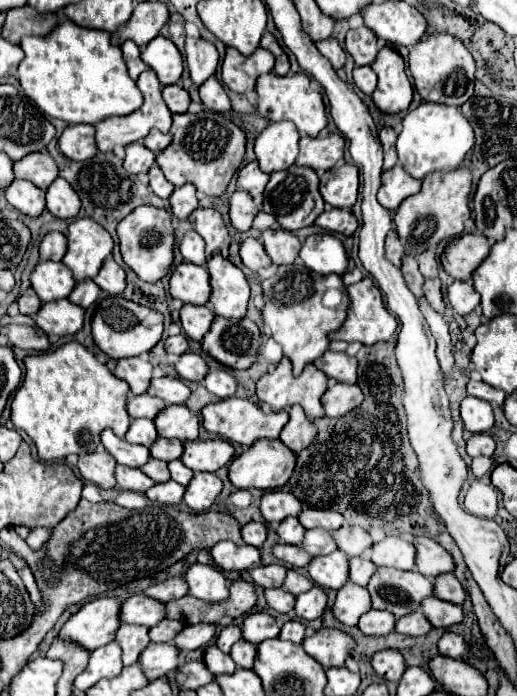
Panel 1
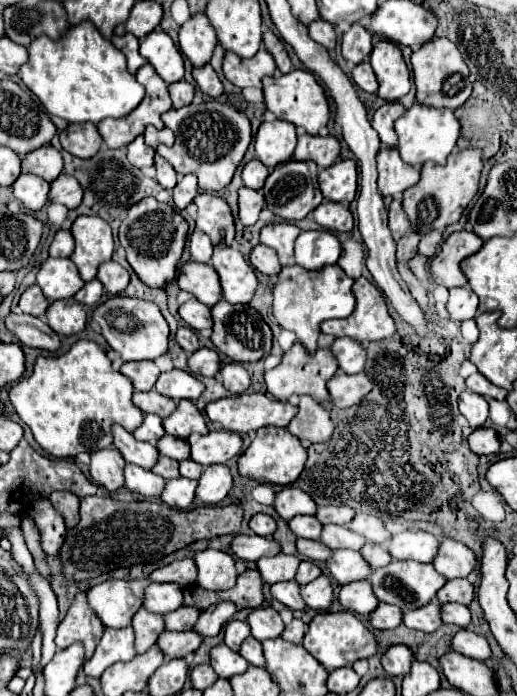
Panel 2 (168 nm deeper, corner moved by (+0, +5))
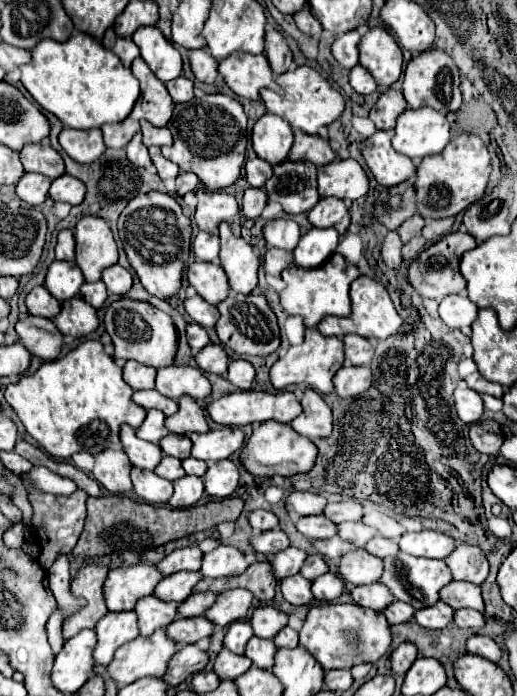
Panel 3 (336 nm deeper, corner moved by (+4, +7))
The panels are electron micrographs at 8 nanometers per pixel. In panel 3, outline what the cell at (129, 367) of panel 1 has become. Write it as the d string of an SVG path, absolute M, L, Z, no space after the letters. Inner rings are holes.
M127 361L123 367L123 379L133 389L153 389L155 387L155 367L147 367L137 361Z

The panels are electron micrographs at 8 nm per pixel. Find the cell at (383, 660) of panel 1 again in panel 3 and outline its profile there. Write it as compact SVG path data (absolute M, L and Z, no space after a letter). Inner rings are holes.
M401 643L393 653L391 653L391 669L397 675L405 675L409 671L409 667L413 665L413 661L417 659L419 651L413 643Z

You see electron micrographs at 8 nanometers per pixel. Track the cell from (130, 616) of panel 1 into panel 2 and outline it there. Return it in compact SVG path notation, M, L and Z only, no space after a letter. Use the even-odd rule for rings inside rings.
M151 583L145 589L145 609L151 613L169 613L183 605L183 587L177 583Z

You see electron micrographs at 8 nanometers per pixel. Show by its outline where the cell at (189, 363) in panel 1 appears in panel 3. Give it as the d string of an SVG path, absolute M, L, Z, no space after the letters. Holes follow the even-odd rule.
M205 345L197 355L195 355L195 361L199 365L201 371L207 371L207 373L217 373L217 375L223 375L227 371L227 353L223 351L221 345Z

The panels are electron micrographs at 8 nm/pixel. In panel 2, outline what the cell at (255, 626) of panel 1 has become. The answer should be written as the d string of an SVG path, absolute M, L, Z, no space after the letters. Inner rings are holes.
M259 607L253 609L251 615L247 617L249 625L251 625L251 633L255 639L265 641L265 639L273 639L279 637L283 633L283 619L279 617L279 613L273 607Z

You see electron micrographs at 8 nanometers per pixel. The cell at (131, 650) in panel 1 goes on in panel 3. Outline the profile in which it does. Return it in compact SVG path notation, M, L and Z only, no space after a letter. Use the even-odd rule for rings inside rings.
M153 595L143 597L135 605L135 613L139 617L139 633L141 637L153 635L157 629L167 627L177 617L179 603L165 603Z

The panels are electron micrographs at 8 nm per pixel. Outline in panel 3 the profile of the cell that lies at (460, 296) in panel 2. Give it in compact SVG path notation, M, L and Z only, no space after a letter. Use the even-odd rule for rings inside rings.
M465 293L447 295L439 303L439 315L441 315L441 319L450 328L459 329L460 331L464 327L471 327L471 321L475 321L477 311L479 311L477 305L473 305Z

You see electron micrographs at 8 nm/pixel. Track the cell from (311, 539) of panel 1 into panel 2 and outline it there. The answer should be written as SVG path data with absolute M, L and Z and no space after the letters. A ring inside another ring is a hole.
M325 525L319 541L331 549L343 549L343 547L361 549L367 543L363 535L351 531L349 527L343 527L343 525Z

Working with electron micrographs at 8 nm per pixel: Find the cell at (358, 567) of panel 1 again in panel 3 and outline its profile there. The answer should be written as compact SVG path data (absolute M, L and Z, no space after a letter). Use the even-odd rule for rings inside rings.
M375 537L375 539L371 539L371 541L365 545L365 549L367 549L371 555L381 557L381 559L393 557L393 555L399 553L397 543L391 541L391 539L385 539L385 537Z

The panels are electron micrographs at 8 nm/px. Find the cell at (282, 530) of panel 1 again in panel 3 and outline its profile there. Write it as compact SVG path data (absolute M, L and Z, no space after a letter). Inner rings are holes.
M311 515L311 517L299 517L295 523L297 531L303 533L307 539L329 539L337 533L335 523L331 523L325 515Z

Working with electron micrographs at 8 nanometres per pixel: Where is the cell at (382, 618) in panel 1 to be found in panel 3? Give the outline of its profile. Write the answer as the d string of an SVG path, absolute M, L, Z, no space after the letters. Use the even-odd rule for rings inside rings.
M393 601L389 607L383 609L383 615L385 615L385 619L387 619L389 625L405 623L405 621L409 621L413 617L413 613L415 613L415 609L411 605L401 603L401 601Z

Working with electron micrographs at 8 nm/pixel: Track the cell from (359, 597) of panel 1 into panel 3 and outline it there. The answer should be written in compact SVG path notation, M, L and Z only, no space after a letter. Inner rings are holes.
M369 583L369 585L359 585L351 589L351 597L355 605L373 609L373 611L381 611L387 605L393 603L393 595L385 589L385 585L381 583Z

